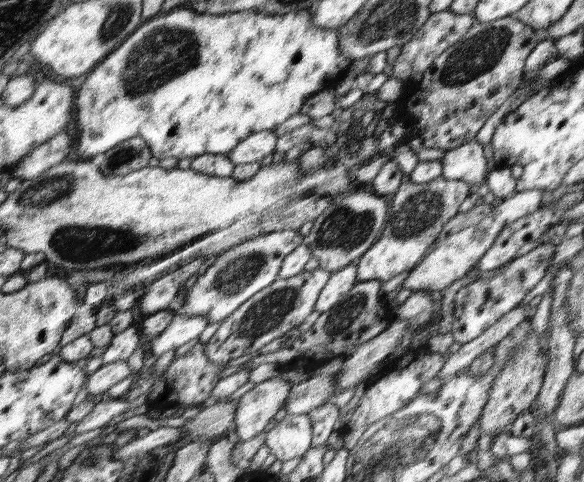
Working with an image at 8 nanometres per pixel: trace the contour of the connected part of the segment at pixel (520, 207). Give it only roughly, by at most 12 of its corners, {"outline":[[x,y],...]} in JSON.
{"outline":[[514,192],[482,222],[444,238],[404,288],[442,292],[480,262],[506,225],[541,207]]}

